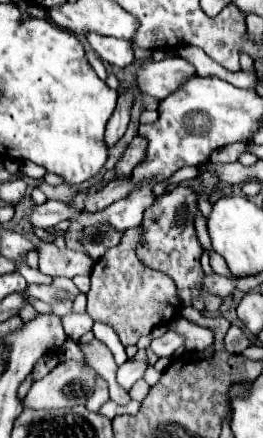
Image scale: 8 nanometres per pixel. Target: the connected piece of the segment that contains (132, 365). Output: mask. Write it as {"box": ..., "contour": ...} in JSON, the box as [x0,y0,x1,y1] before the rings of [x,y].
{"box":[118,360,148,392],"contour":[[[128,360],[126,364],[122,364],[118,368],[118,384],[128,392],[136,380],[140,380],[144,376],[144,370],[148,368],[148,364],[138,362],[138,360]]]}

